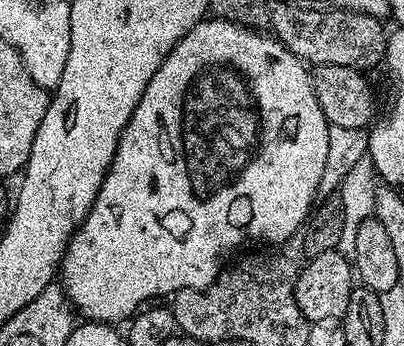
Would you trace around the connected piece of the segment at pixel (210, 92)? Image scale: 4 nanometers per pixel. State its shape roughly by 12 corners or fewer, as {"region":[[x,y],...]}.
{"region":[[205,17],[146,84],[58,271],[120,324],[297,237],[309,67]]}

